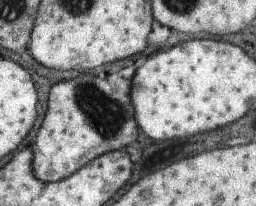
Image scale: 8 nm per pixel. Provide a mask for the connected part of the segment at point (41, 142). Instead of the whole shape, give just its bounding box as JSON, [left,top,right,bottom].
[28,67,138,183]

